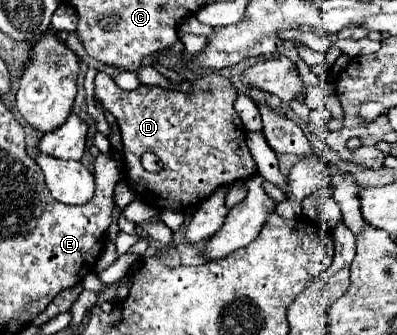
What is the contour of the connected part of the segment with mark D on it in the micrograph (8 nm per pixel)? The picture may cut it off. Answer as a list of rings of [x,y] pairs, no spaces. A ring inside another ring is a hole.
[[[98,72],[96,74],[96,100],[114,114],[120,134],[122,134],[122,164],[128,186],[142,198],[146,204],[158,210],[172,210],[182,212],[186,208],[198,206],[206,200],[214,190],[226,184],[234,184],[236,180],[246,180],[256,174],[256,164],[246,148],[246,128],[238,120],[234,110],[236,88],[230,80],[220,74],[202,74],[200,78],[192,80],[192,88],[188,92],[180,90],[164,90],[160,86],[138,86],[136,90],[122,90],[114,84],[114,80]],[[144,152],[154,152],[162,162],[162,172],[146,172],[140,164],[140,156]]]

